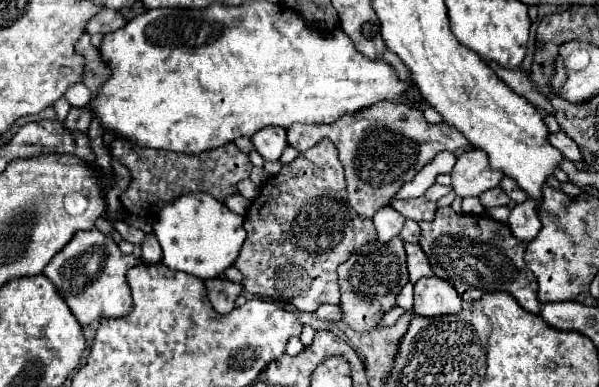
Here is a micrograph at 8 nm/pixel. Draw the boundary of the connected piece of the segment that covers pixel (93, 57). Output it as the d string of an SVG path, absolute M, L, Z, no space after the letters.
M84 33L78 43L74 45L76 53L84 57L84 75L82 75L82 83L94 93L98 89L98 83L102 83L102 79L106 79L106 65L102 63L98 49L90 43L90 35Z

